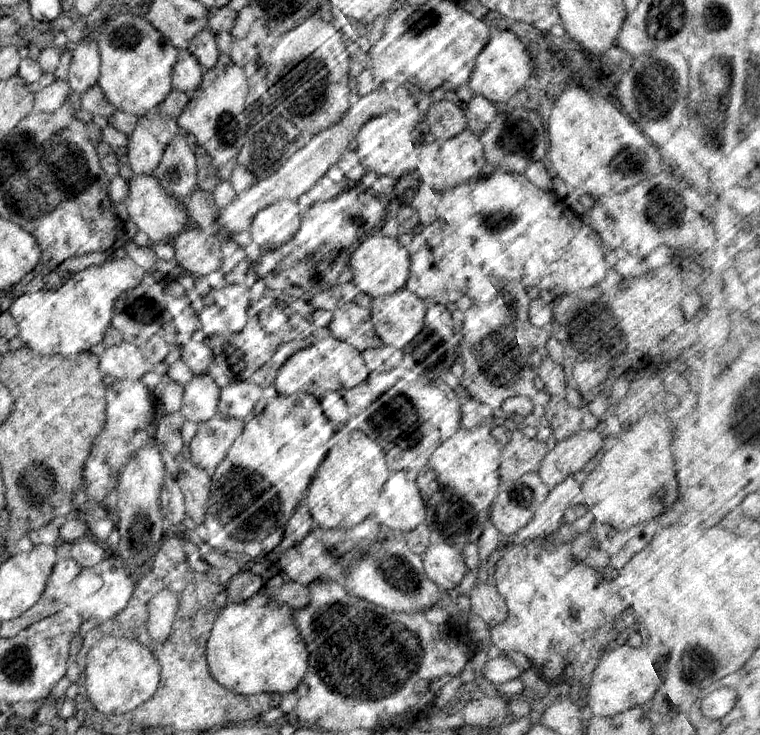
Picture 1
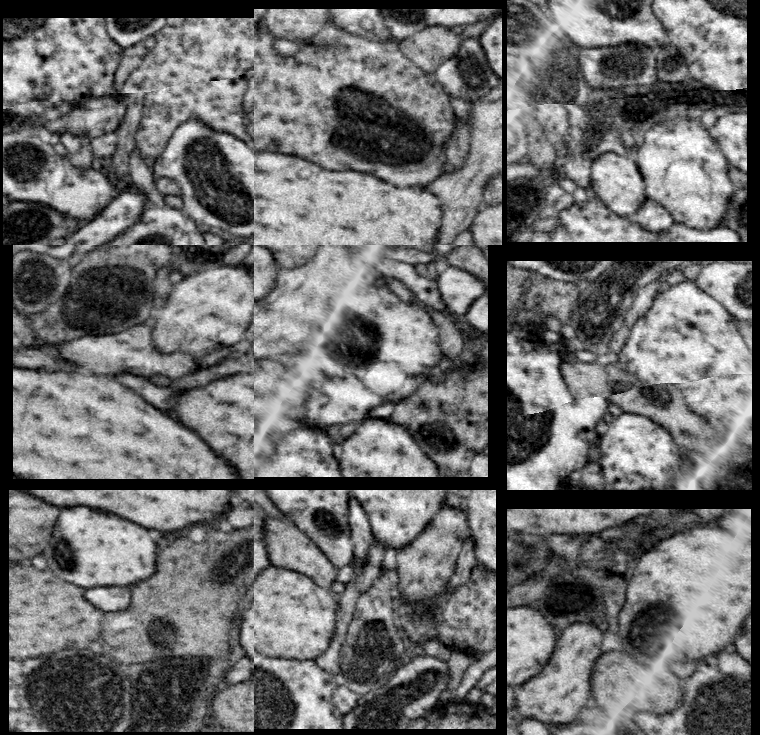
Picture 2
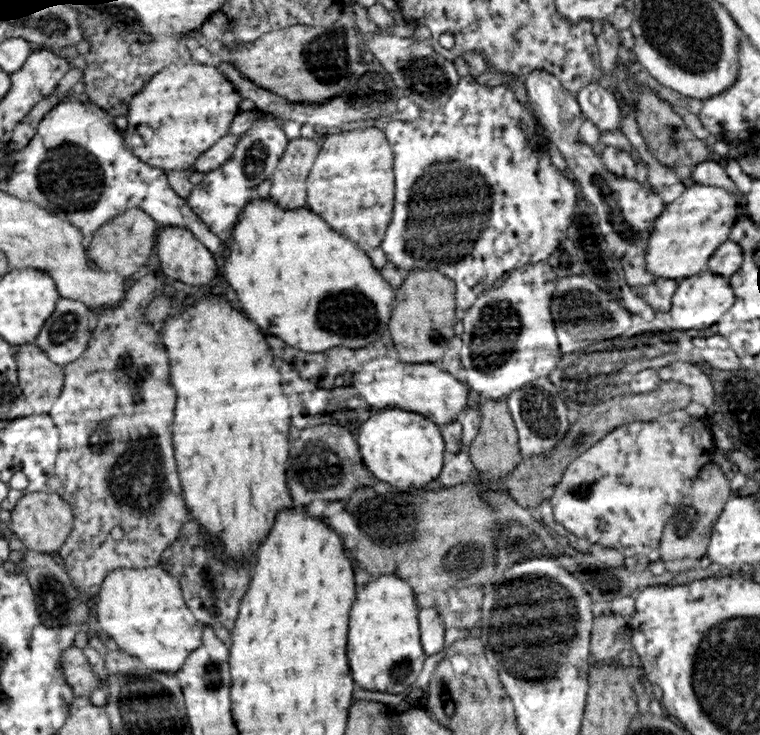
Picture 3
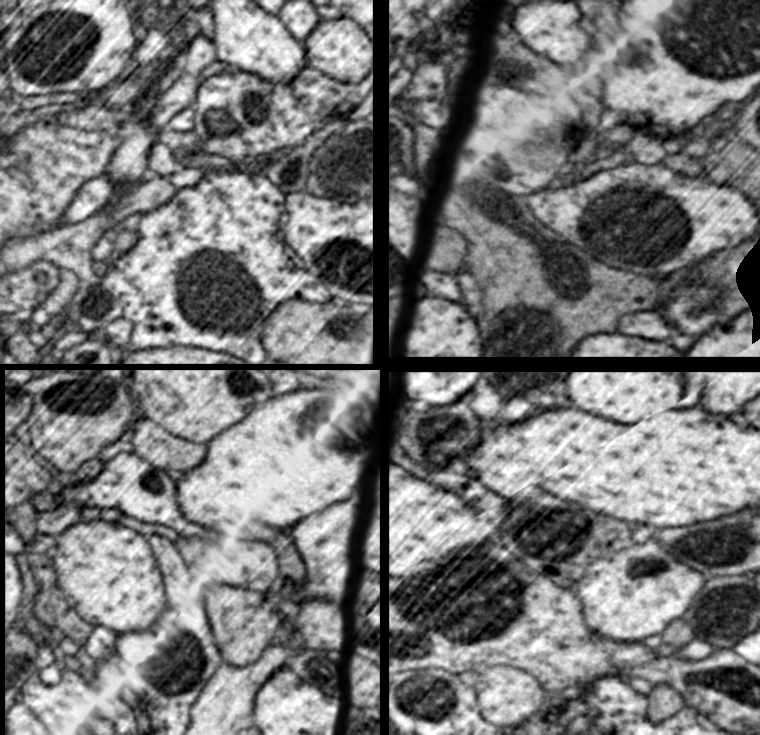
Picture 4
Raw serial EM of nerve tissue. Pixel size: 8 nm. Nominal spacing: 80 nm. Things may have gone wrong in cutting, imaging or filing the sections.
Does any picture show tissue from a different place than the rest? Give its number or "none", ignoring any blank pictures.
1

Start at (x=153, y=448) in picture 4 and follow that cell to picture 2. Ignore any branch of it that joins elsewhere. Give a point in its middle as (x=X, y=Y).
(x=289, y=547)

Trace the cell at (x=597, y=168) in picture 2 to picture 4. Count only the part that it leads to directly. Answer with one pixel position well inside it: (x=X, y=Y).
(x=340, y=50)

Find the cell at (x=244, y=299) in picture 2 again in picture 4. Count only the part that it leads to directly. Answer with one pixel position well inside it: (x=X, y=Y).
(x=631, y=595)

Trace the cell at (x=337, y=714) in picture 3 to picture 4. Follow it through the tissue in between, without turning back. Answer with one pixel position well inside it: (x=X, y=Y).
(x=664, y=468)

